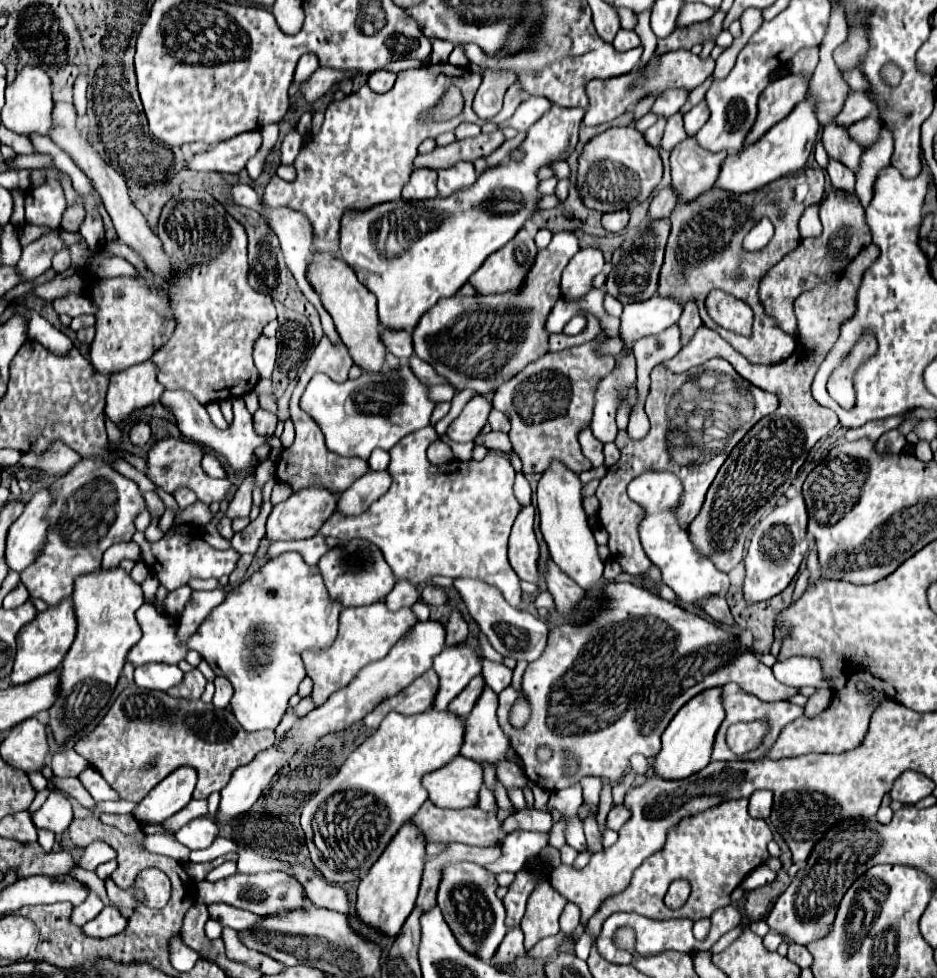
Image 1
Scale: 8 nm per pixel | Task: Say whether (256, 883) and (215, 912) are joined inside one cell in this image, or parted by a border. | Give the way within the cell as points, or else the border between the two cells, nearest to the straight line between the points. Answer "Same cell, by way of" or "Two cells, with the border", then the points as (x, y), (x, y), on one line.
Two cells, with the border (208, 906), (217, 903), (229, 904), (230, 906), (235, 906), (236, 908), (253, 912), (254, 914), (257, 914), (261, 917)

